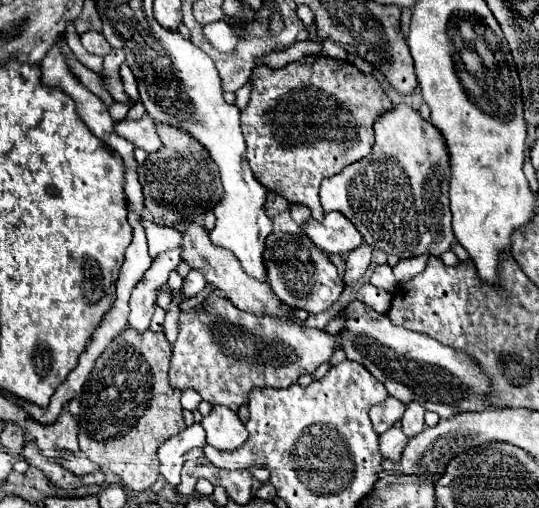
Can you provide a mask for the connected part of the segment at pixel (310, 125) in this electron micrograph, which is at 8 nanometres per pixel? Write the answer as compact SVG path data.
M308 55L308 57L302 57L294 63L288 63L286 67L282 69L270 69L266 65L260 65L260 67L254 67L252 69L252 95L250 95L250 103L248 107L242 111L242 133L244 133L244 139L246 139L246 157L248 157L248 163L250 163L250 169L254 173L254 177L260 181L260 185L264 185L268 191L274 191L276 195L288 199L288 203L300 203L300 205L306 205L312 209L312 217L322 221L324 213L320 209L320 201L318 201L318 189L320 189L320 183L328 177L334 177L338 175L346 165L354 163L354 161L360 161L362 157L370 155L370 149L374 145L374 131L372 131L372 123L376 121L376 117L390 109L392 107L392 101L388 99L382 83L374 77L374 75L366 75L362 71L358 71L352 63L348 61L338 61L338 59L332 59L332 57L324 57L324 55Z

